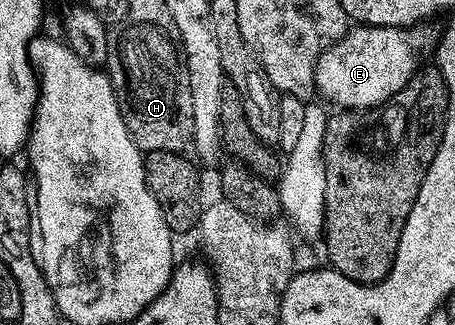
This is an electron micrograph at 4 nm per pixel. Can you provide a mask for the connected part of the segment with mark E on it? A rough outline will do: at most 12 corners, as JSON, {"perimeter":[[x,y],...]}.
{"perimeter":[[429,25],[354,26],[315,65],[343,109],[383,105],[412,78]]}

